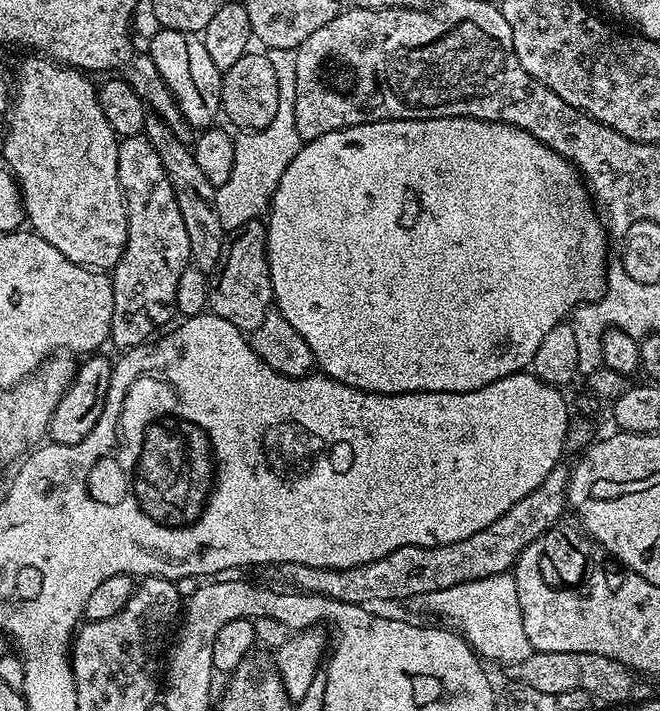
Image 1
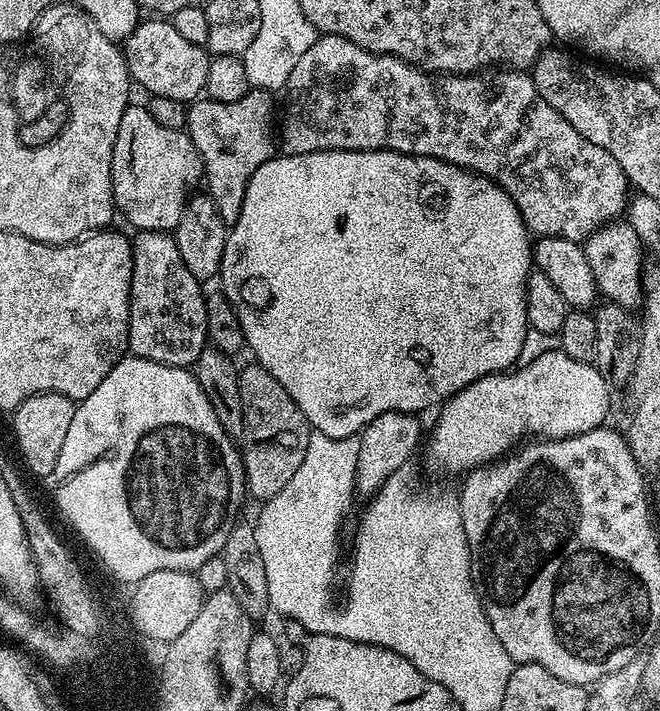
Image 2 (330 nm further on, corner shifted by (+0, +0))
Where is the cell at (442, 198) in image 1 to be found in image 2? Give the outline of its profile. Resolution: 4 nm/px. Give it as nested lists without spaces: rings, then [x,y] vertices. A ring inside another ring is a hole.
[[[385,148],[378,150],[322,150],[314,154],[298,154],[297,156],[276,154],[273,155],[271,160],[267,160],[262,166],[258,166],[258,170],[254,170],[254,174],[248,180],[246,198],[242,202],[238,222],[231,225],[228,233],[224,262],[218,280],[219,283],[224,283],[222,285],[223,294],[230,302],[230,306],[234,306],[234,310],[238,314],[238,322],[242,322],[244,342],[247,351],[250,350],[256,355],[255,363],[269,371],[286,388],[286,393],[290,394],[294,402],[298,404],[298,408],[302,410],[302,414],[306,416],[309,425],[315,431],[326,434],[330,438],[346,438],[363,432],[368,423],[374,418],[378,418],[378,414],[386,414],[387,412],[424,414],[427,408],[433,407],[432,409],[435,409],[454,394],[458,394],[458,390],[470,386],[478,378],[511,369],[519,361],[520,351],[526,342],[526,334],[530,330],[526,318],[526,286],[528,285],[528,277],[534,268],[532,259],[534,244],[531,239],[529,241],[528,239],[530,239],[530,233],[528,227],[524,225],[522,214],[518,210],[518,206],[514,206],[510,194],[506,194],[504,188],[499,188],[497,184],[484,176],[467,172],[465,168],[459,168],[445,160],[430,158],[429,156],[411,156],[405,152],[391,152]]]

